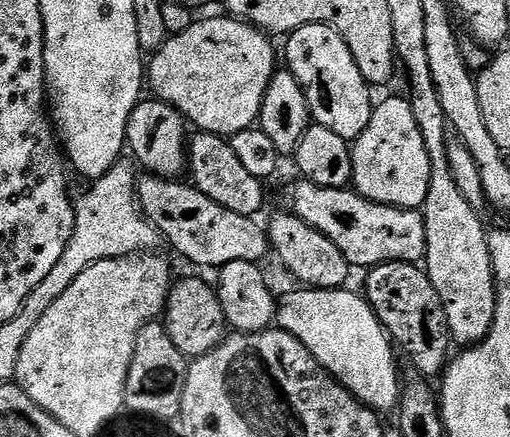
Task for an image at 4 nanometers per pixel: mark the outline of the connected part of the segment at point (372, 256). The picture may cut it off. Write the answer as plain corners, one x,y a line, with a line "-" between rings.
304,181
294,185
289,203
293,206
290,207
292,214
339,245
350,268
372,269
381,263
420,264
425,258
427,233
425,217
420,210
405,211
402,207
379,205
352,189
331,189

